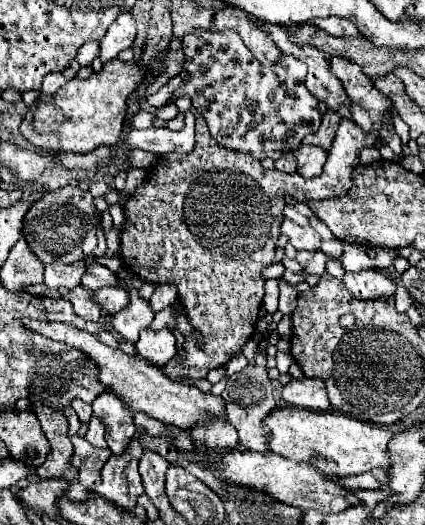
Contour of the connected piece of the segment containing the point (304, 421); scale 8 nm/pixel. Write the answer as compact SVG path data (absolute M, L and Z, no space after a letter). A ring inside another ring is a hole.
M278 408L264 424L272 428L270 450L294 462L312 462L318 456L320 470L336 476L362 474L374 468L388 468L388 442L392 432L382 426L372 426L338 412L312 412L300 408Z

